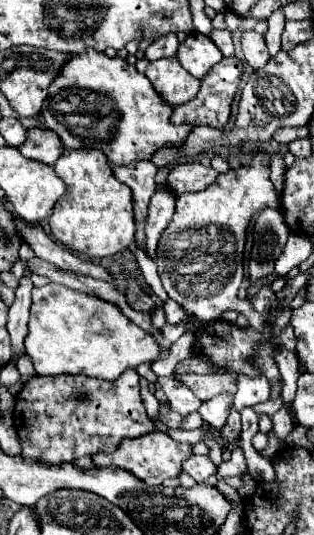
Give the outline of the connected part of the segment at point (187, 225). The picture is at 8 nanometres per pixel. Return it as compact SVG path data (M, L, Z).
M255 150L253 160L247 166L237 170L229 170L219 174L219 180L211 184L207 190L199 194L183 194L177 198L175 216L171 224L165 228L159 240L159 252L155 256L155 264L159 268L159 276L163 288L167 290L169 298L183 306L189 314L193 314L201 322L211 322L219 318L225 310L235 310L247 316L249 322L265 322L261 314L255 312L249 300L239 300L237 292L243 280L243 246L245 246L245 232L253 214L261 212L267 206L279 206L279 194L269 178L269 154L263 150Z

